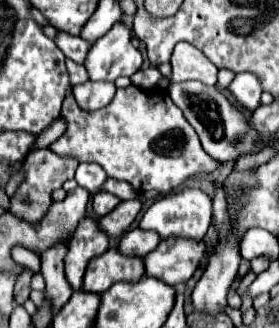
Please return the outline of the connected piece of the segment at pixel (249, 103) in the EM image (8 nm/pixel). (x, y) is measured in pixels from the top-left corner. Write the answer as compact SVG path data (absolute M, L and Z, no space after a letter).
M239 73L239 75L235 75L233 83L229 85L229 91L247 111L253 111L259 107L263 89L261 89L261 81L255 73Z

